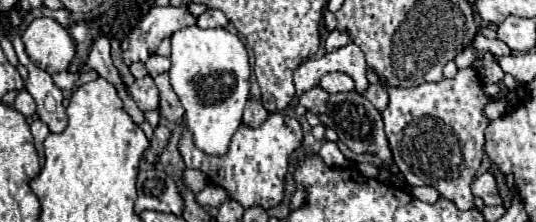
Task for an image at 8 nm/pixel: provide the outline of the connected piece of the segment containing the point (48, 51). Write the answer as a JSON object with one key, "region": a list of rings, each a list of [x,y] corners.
{"region":[[[49,17],[35,19],[25,29],[21,39],[25,43],[29,59],[39,69],[45,69],[51,75],[67,71],[75,55],[75,43],[67,33],[67,29]]]}

